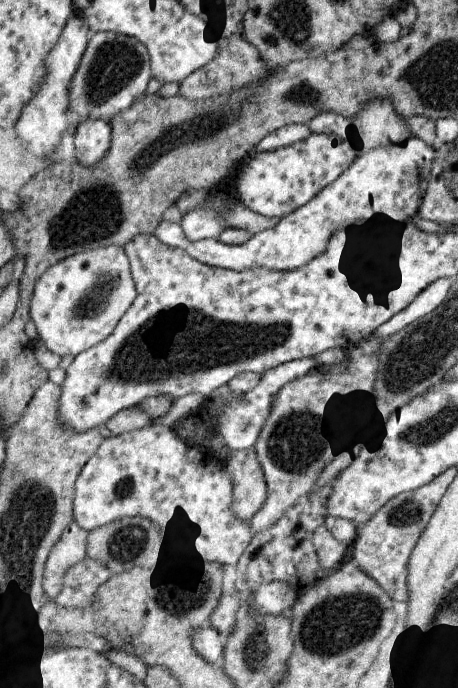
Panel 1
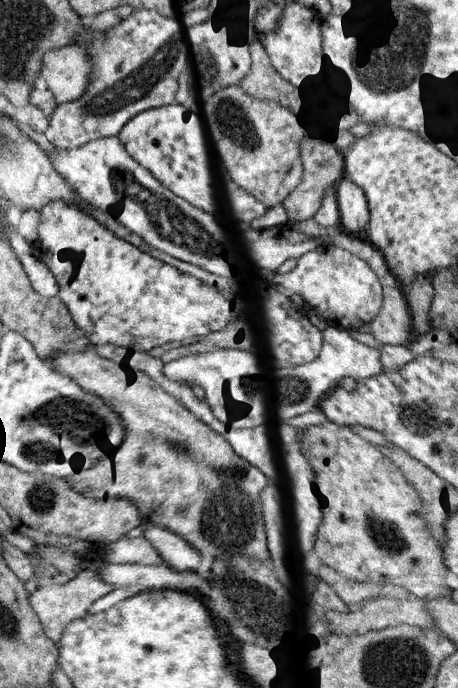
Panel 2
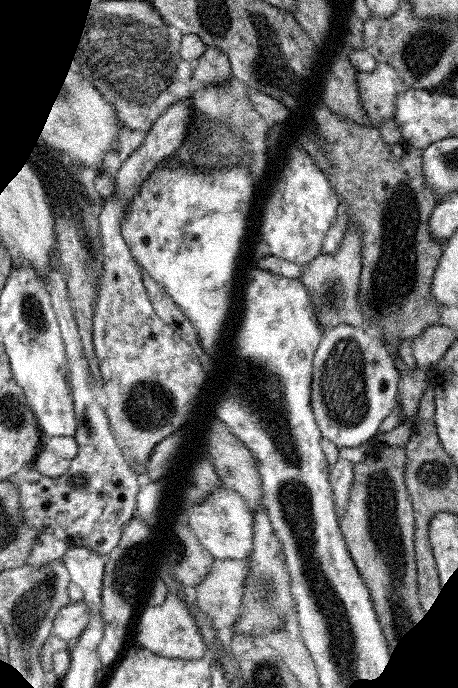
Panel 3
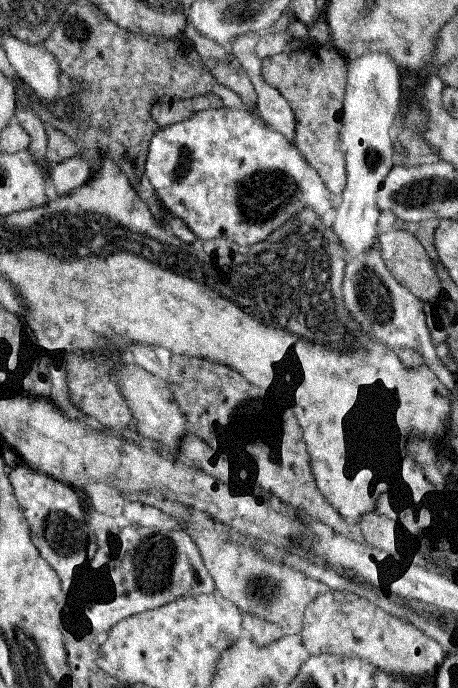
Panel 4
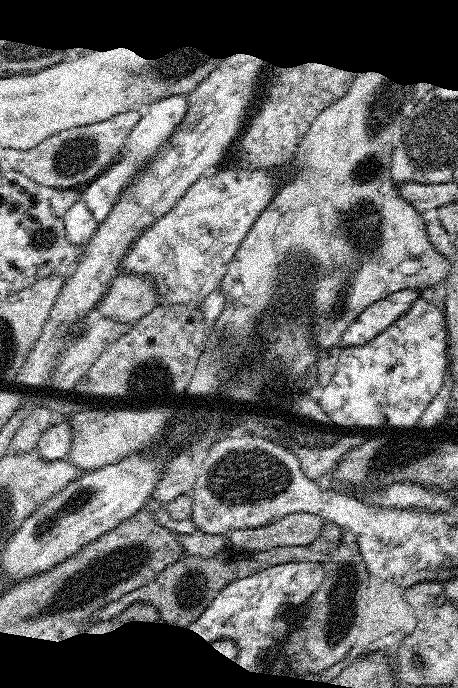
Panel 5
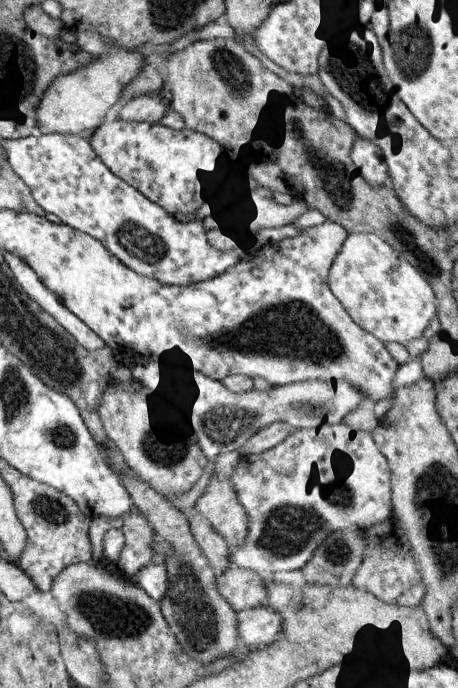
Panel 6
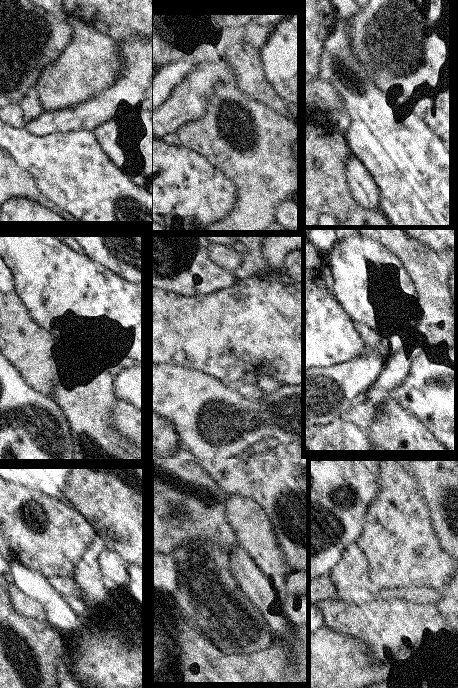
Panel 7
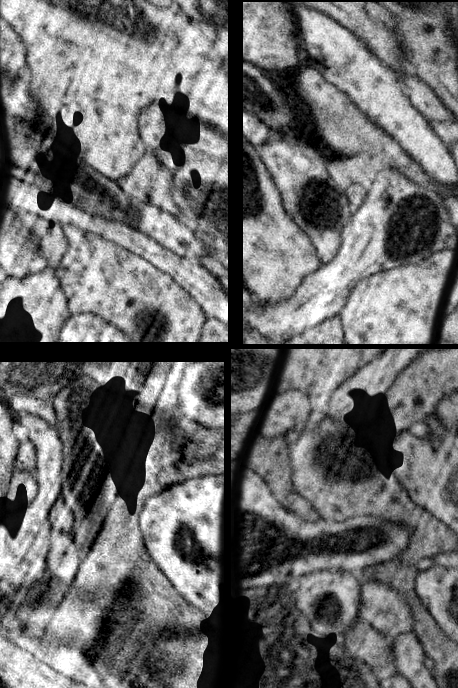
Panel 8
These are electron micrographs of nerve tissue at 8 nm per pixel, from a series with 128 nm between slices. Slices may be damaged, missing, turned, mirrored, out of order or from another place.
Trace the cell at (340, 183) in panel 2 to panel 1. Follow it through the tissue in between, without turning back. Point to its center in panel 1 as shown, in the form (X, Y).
(92, 136)

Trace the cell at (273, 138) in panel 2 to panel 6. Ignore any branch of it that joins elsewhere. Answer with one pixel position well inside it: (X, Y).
(221, 90)

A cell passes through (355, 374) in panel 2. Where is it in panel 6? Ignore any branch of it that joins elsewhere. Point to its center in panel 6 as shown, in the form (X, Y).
(224, 422)

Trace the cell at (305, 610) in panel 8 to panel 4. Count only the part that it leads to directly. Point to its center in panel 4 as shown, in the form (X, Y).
(373, 93)

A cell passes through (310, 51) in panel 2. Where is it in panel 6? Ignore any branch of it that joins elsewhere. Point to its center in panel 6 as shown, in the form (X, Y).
(295, 31)

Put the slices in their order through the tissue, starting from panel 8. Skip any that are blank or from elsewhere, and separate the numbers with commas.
8, 4, 5, 3, 1, 6, 7, 2

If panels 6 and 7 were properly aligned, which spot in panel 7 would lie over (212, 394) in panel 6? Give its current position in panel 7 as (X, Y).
(207, 398)

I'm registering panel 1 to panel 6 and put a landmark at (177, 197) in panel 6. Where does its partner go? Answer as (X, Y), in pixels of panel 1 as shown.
(276, 199)

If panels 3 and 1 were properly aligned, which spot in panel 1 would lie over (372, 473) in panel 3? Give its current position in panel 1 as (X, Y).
(19, 365)

